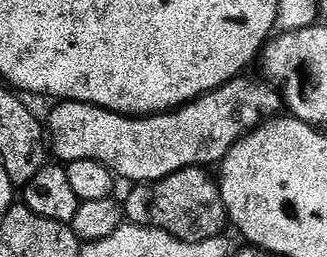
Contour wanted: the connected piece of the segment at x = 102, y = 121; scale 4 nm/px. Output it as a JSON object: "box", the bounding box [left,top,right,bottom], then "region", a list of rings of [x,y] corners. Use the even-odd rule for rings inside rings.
{"box":[49,77,284,185],"region":[[[240,77],[229,81],[223,87],[205,93],[199,99],[176,107],[173,111],[164,111],[162,115],[132,117],[119,115],[116,111],[107,111],[104,107],[94,107],[92,103],[60,102],[51,111],[49,119],[49,147],[60,164],[73,161],[96,159],[105,165],[111,174],[120,180],[128,179],[131,185],[154,185],[160,179],[169,177],[186,167],[210,168],[210,163],[222,164],[223,158],[231,152],[233,145],[241,141],[251,131],[256,131],[263,123],[270,123],[284,110],[283,98],[270,83],[262,78],[247,79]]]}

